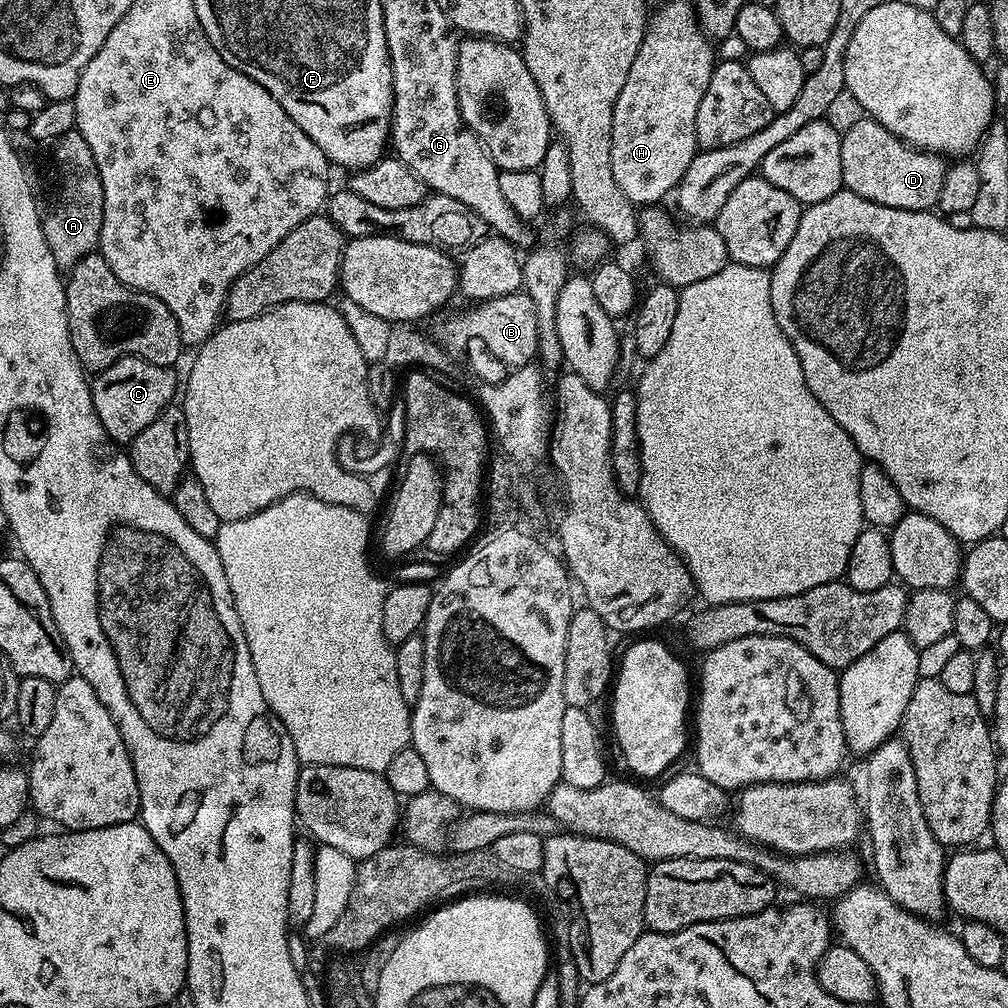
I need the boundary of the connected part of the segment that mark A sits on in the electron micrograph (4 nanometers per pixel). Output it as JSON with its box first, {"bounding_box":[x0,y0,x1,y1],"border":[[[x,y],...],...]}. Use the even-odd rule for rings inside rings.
{"bounding_box":[42,130,104,270],"border":[[[75,130],[55,141],[52,160],[56,163],[56,197],[48,212],[43,213],[42,223],[50,254],[62,270],[70,270],[82,258],[93,255],[100,246],[100,231],[104,221],[104,191],[98,166],[86,138]]]}

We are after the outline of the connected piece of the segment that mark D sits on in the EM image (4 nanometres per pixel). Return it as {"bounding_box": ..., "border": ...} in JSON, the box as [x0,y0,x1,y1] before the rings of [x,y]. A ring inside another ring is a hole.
{"bounding_box":[842,118,948,212],"border":[[[863,118],[856,120],[847,129],[843,129],[842,142],[842,182],[849,192],[858,194],[858,198],[866,198],[870,202],[878,202],[882,206],[894,206],[898,210],[914,210],[927,212],[935,209],[942,194],[942,180],[946,178],[948,164],[945,157],[937,156],[935,152],[923,152],[914,148],[904,140],[899,140],[886,126],[876,120]]]}

